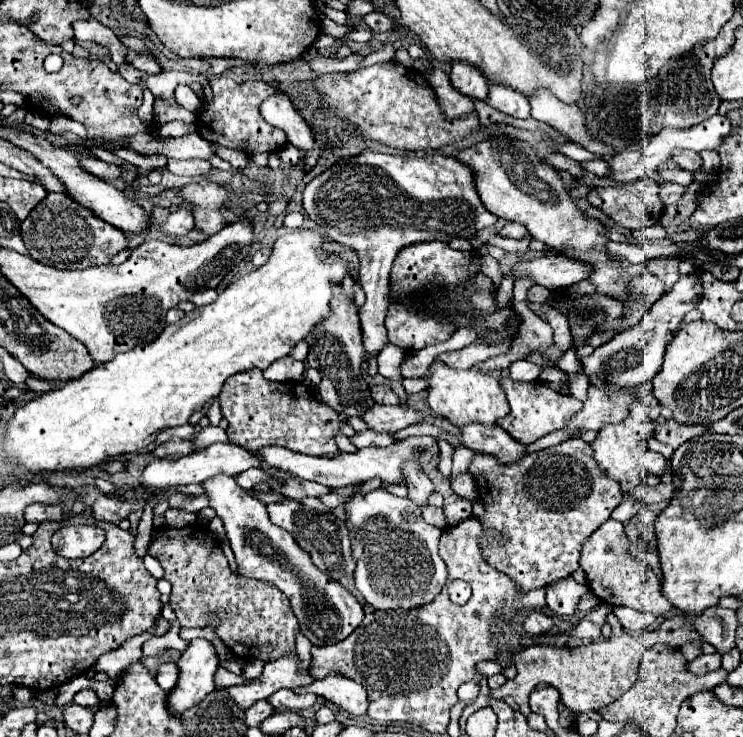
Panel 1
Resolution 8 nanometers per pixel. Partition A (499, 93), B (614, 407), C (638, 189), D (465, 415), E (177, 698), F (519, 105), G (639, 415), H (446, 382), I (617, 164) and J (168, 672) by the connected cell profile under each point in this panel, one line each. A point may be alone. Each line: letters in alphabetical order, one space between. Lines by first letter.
A F
B
C
D H
E
G
I
J

